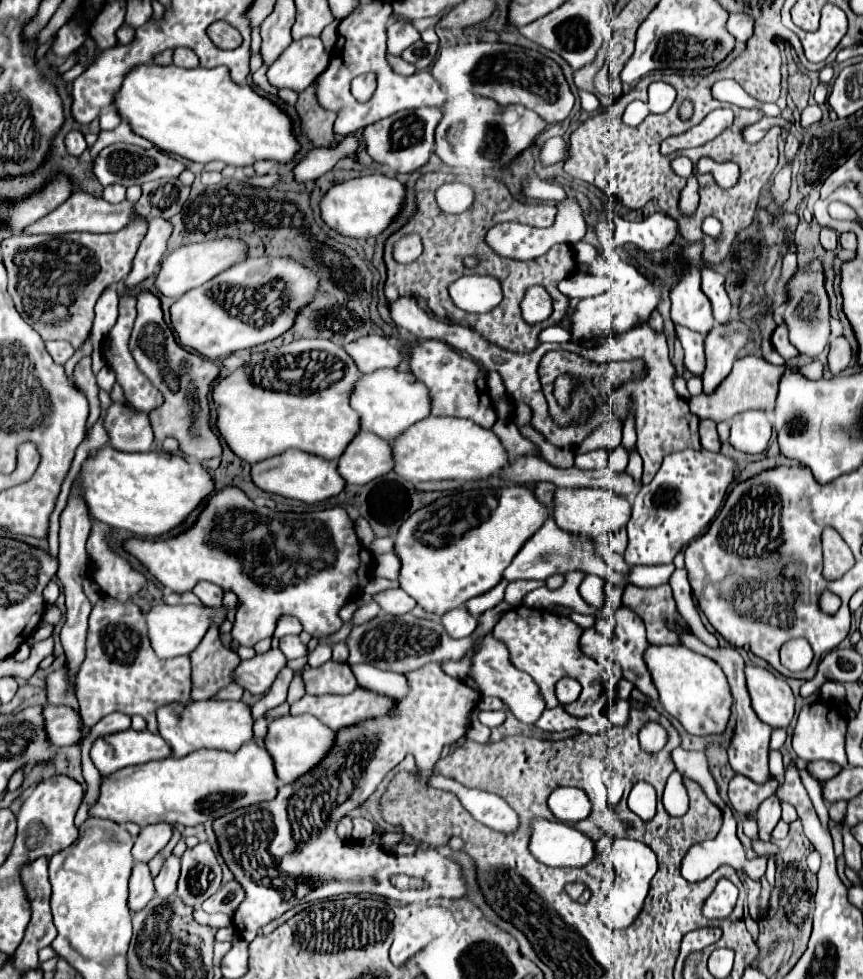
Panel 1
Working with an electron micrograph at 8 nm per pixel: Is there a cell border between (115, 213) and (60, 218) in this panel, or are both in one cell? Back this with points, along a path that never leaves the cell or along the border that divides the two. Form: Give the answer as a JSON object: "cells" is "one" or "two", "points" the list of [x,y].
{"cells":"one","points":[[89,223]]}

